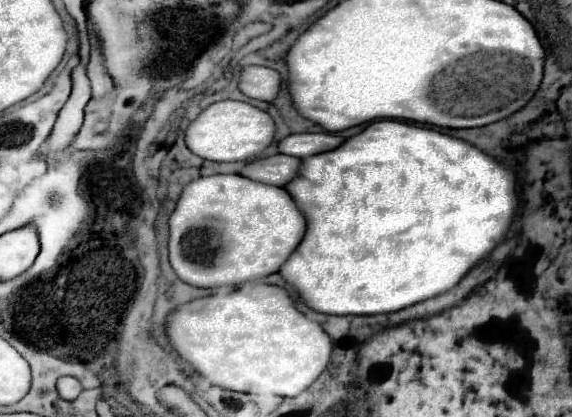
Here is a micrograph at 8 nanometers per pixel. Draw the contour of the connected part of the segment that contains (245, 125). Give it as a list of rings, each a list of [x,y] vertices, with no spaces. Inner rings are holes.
[[[221,100],[209,104],[201,114],[189,122],[185,130],[187,148],[201,156],[203,160],[215,162],[249,162],[257,158],[271,142],[275,134],[275,124],[271,116],[247,102]]]

